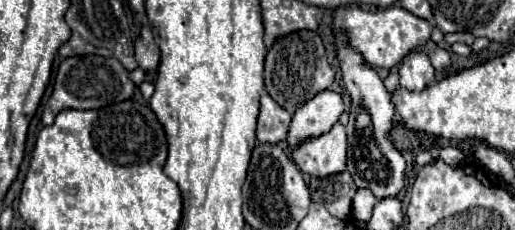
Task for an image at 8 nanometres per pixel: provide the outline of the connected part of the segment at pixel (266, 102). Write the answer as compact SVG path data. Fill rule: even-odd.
M267 93L261 95L261 113L257 123L257 141L261 143L279 143L285 141L291 115L279 107Z

